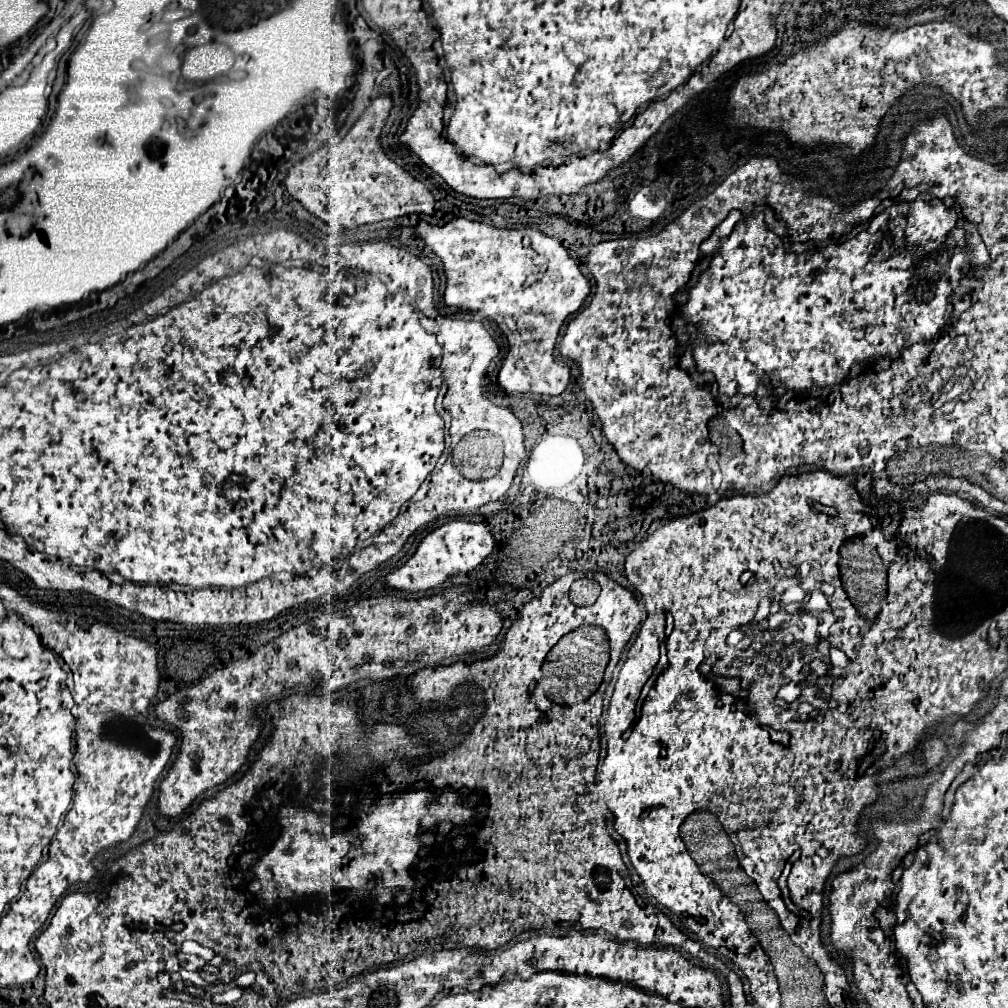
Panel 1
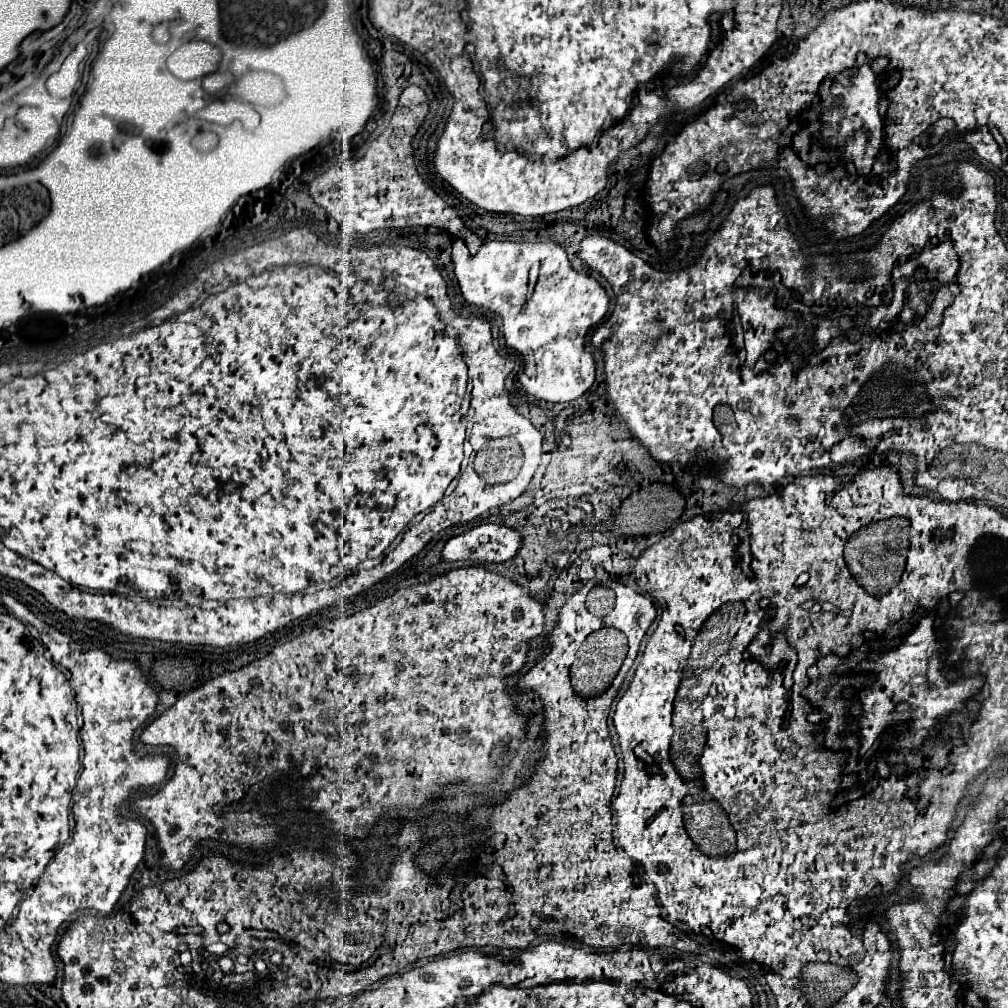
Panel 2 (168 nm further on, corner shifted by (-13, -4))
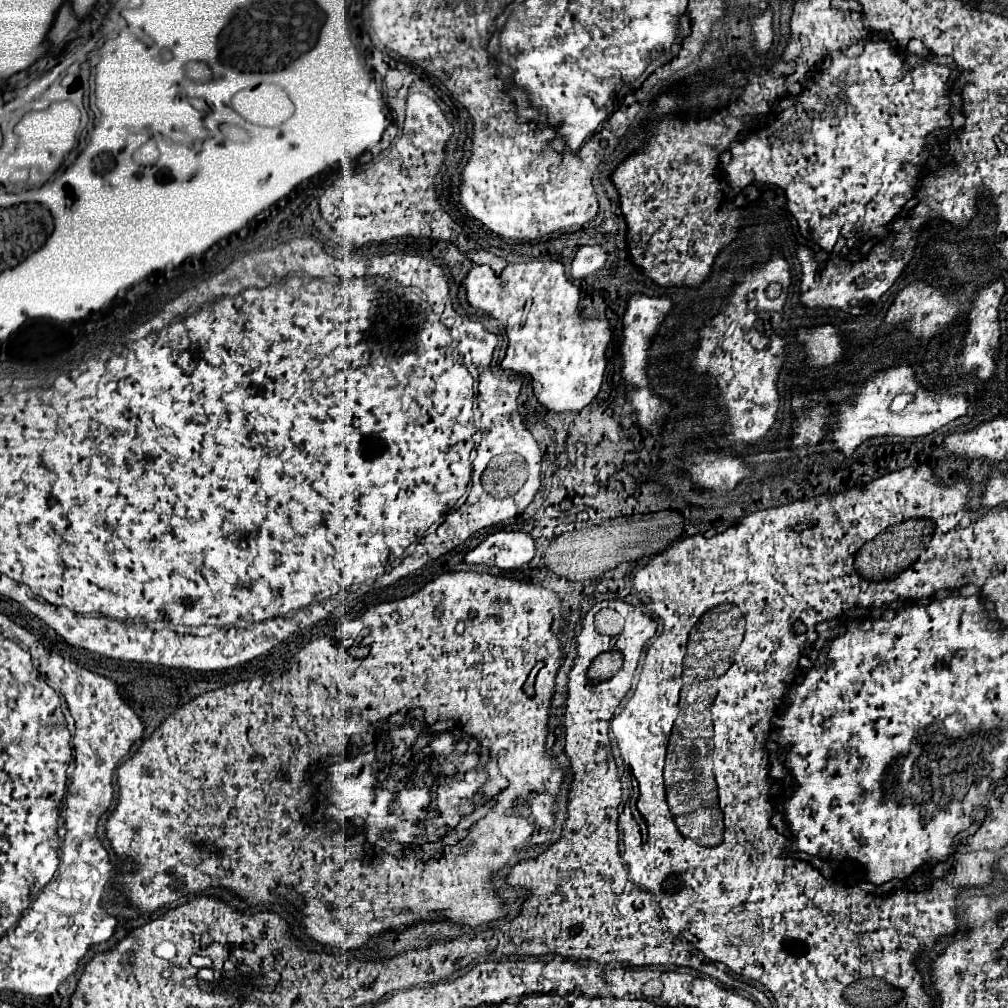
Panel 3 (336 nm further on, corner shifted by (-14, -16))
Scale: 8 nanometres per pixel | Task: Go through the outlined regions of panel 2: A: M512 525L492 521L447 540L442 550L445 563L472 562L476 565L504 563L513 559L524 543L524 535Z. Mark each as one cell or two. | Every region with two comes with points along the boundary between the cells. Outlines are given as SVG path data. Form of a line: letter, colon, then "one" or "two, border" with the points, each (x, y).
A: one

